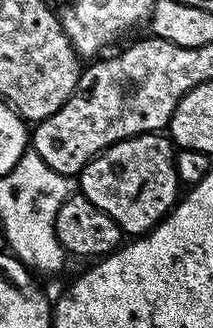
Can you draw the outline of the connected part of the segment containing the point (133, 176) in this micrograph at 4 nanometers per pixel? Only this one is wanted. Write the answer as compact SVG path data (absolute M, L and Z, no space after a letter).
M160 132L116 142L85 164L78 175L79 193L111 216L125 235L146 234L170 213L181 197L176 153L173 143Z

